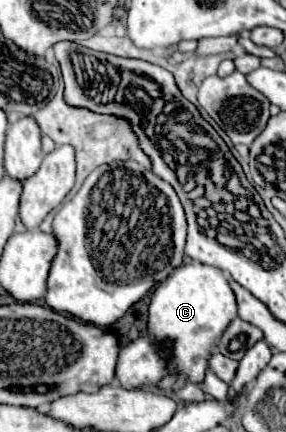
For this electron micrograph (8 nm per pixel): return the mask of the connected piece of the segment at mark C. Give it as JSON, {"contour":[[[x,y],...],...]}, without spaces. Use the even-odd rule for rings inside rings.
{"contour":[[[184,263],[154,289],[148,307],[148,333],[166,355],[170,373],[190,383],[202,383],[208,369],[208,357],[234,317],[236,299],[224,273],[204,263]],[[166,341],[170,349],[164,347]]]}

